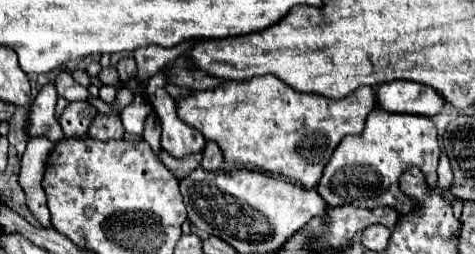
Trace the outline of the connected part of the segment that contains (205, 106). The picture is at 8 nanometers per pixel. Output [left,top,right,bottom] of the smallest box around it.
[176,75,376,189]

